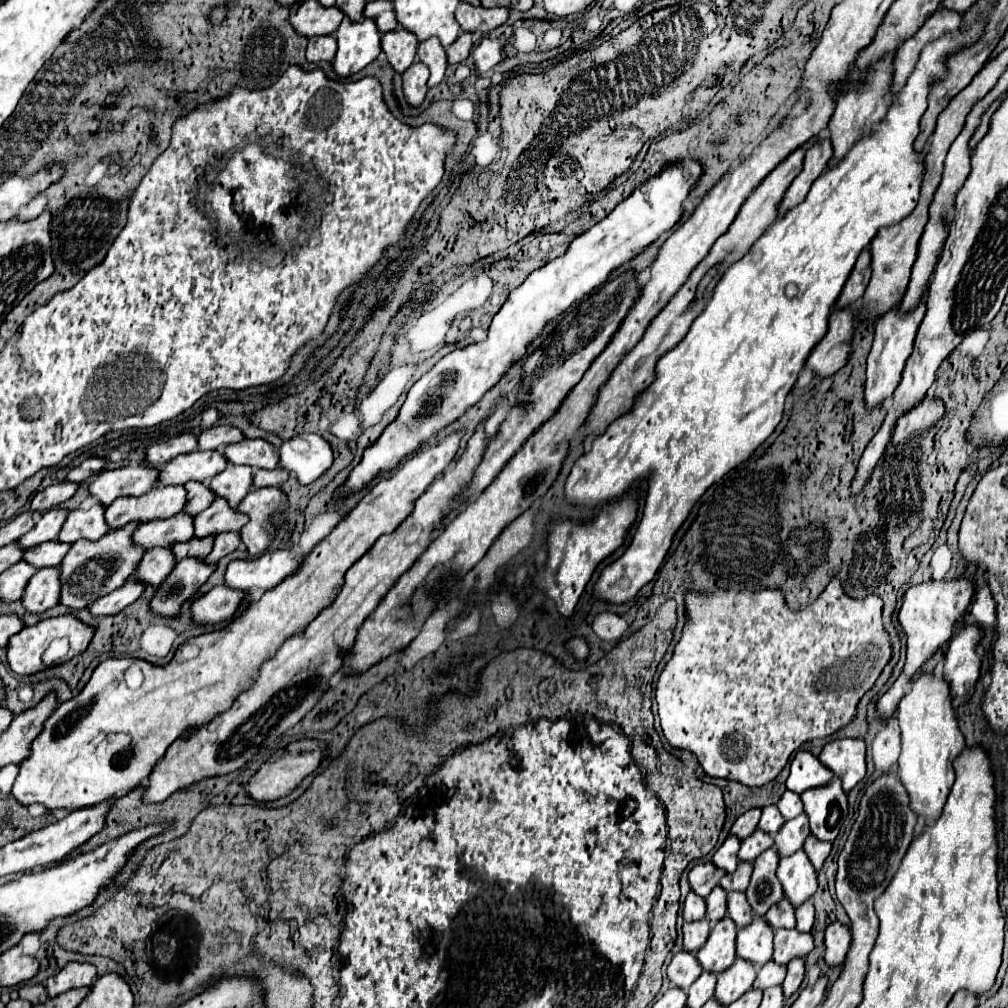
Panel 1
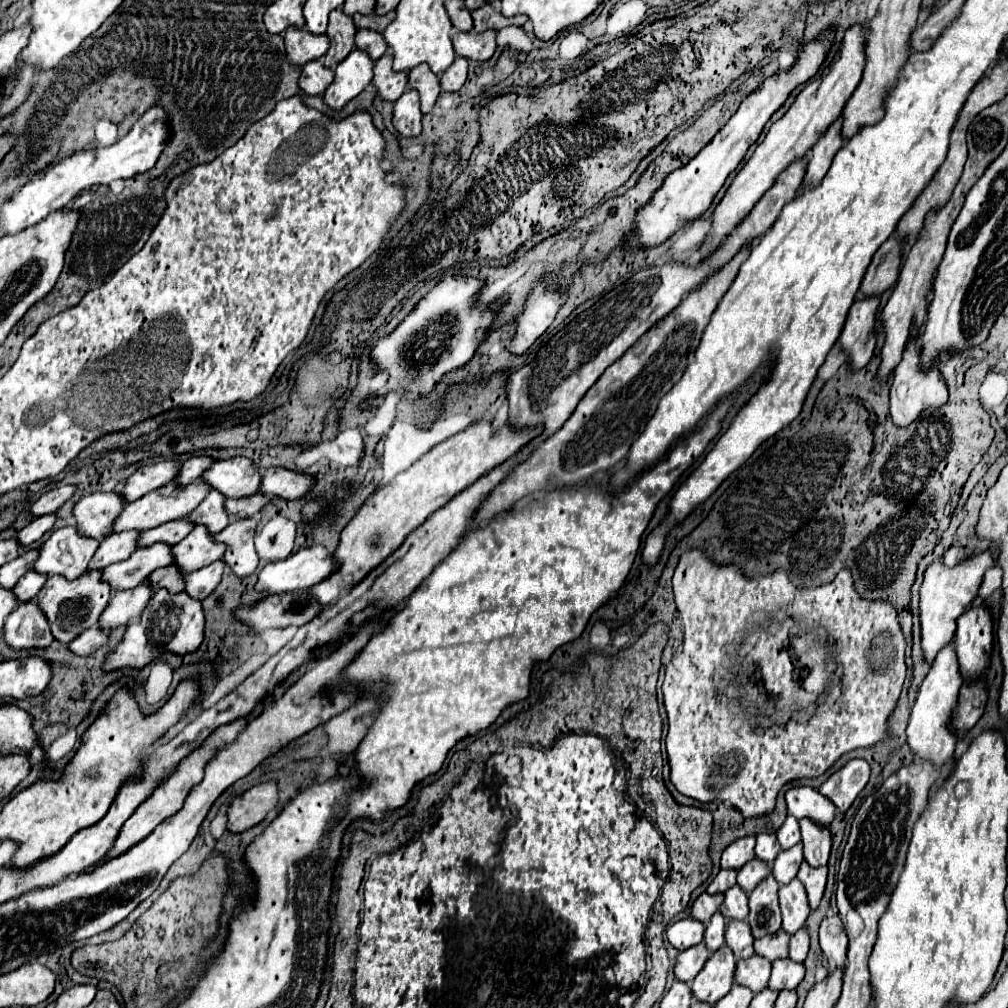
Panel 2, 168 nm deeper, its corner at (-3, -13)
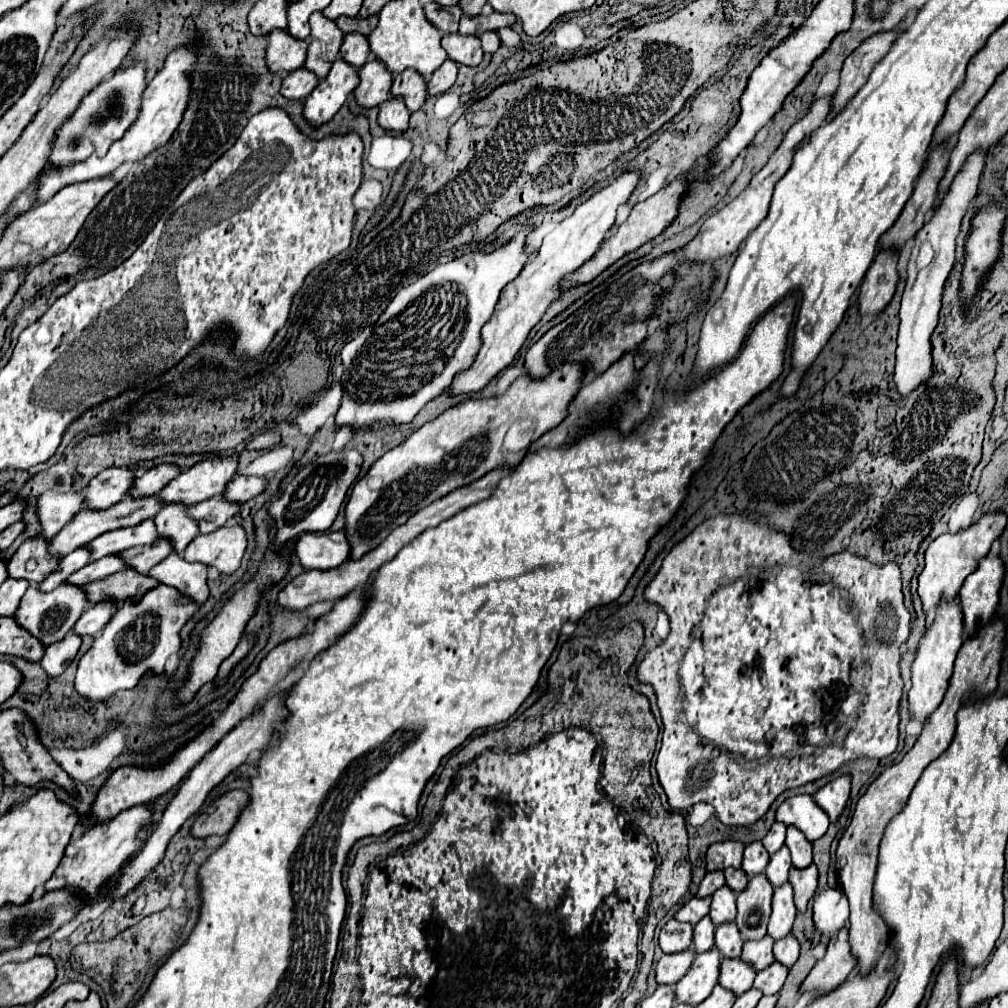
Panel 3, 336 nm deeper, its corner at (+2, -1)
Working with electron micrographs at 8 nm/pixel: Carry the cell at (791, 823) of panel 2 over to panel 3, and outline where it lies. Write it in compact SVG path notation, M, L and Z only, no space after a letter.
M774 821L772 829L768 831L768 835L762 839L764 847L768 849L768 853L776 853L782 845L784 845L784 839L786 839L786 825L780 823L780 821Z

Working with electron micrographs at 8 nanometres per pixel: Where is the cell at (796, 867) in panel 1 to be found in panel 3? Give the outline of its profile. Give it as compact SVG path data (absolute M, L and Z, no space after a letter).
M790 881L774 889L772 899L772 915L768 923L768 935L774 939L780 939L782 935L788 935L792 929L792 923L796 919L796 905L794 905L794 891Z

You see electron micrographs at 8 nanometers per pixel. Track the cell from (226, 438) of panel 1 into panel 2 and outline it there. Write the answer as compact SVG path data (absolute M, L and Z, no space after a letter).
M191 457L191 459L187 459L183 465L181 465L181 471L177 473L177 479L173 479L177 485L181 485L181 487L185 487L185 485L189 485L189 483L195 483L199 477L201 477L201 473L211 465L213 461L209 459L209 457Z

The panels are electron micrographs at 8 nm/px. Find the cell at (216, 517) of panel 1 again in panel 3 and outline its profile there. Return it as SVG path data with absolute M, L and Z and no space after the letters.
M158 539L156 543L148 545L148 547L134 547L128 551L122 551L124 559L128 559L128 563L132 563L132 569L136 569L140 573L148 573L156 563L164 561L170 553L174 553L174 545L170 539Z

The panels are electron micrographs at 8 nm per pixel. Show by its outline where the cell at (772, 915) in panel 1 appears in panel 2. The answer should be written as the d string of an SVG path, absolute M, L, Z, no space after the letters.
M777 931L773 935L765 935L761 939L755 939L753 947L755 953L765 957L767 961L777 961L777 959L785 959L787 957L787 945L789 945L789 935L785 931Z

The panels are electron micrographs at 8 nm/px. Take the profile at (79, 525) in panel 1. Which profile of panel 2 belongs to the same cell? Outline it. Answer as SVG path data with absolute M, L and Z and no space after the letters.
M61 527L53 531L51 537L39 547L39 557L31 569L37 573L77 579L85 573L87 563L97 547L97 539L81 537L75 527Z

